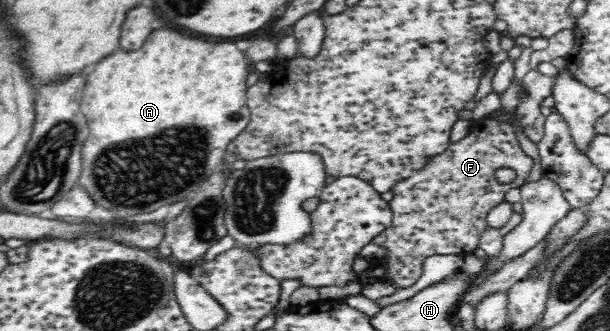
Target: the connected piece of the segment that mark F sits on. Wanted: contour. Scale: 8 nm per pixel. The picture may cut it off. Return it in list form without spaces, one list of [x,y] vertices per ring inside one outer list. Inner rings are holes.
[[[481,119],[475,122],[472,126],[472,131],[470,131],[465,138],[462,138],[457,142],[451,142],[451,144],[448,146],[448,149],[446,149],[446,152],[442,152],[440,155],[435,155],[435,157],[432,157],[428,163],[424,165],[424,169],[422,169],[422,171],[409,179],[399,181],[396,183],[396,185],[394,185],[394,187],[392,187],[391,192],[393,193],[393,198],[389,201],[390,209],[393,211],[392,223],[387,228],[384,228],[384,231],[381,231],[378,235],[376,235],[376,237],[371,239],[371,243],[374,243],[374,245],[378,245],[378,247],[382,247],[382,249],[384,249],[384,255],[380,259],[368,260],[369,265],[371,267],[379,267],[380,269],[383,269],[385,274],[381,277],[381,279],[385,279],[385,281],[390,283],[390,285],[393,285],[396,290],[406,289],[406,287],[414,285],[414,283],[420,279],[420,276],[423,272],[423,261],[426,259],[426,257],[430,257],[431,255],[463,256],[472,252],[474,248],[477,248],[479,245],[480,234],[489,226],[487,222],[488,212],[492,210],[494,206],[497,206],[502,200],[504,200],[504,195],[506,195],[510,189],[514,189],[515,187],[520,188],[526,183],[526,179],[528,179],[528,175],[530,175],[532,167],[534,167],[532,158],[530,158],[530,156],[528,156],[526,152],[522,150],[520,141],[516,136],[516,132],[509,123],[492,119]],[[498,168],[513,169],[517,175],[516,179],[514,179],[512,183],[500,183],[494,175],[494,170]]]

